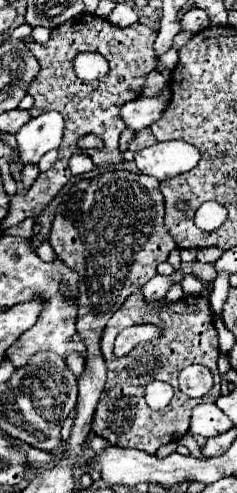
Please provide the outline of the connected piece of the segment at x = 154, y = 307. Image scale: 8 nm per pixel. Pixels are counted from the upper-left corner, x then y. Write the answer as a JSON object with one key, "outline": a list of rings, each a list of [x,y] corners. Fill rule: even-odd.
{"outline":[[[138,288],[134,294],[130,294],[130,300],[126,300],[120,310],[110,318],[106,330],[102,332],[100,348],[104,354],[104,360],[108,364],[108,380],[102,390],[102,398],[94,412],[92,432],[108,440],[110,444],[118,444],[124,448],[138,448],[148,454],[154,454],[162,444],[180,440],[190,426],[190,410],[202,402],[216,402],[220,398],[220,376],[216,360],[220,356],[218,352],[218,334],[214,328],[214,312],[210,308],[210,302],[206,296],[184,296],[178,302],[172,302],[165,306],[162,300],[146,302],[142,298],[142,288]],[[134,322],[150,322],[164,324],[164,332],[160,338],[154,338],[146,344],[136,346],[124,356],[114,356],[114,338],[122,328],[132,326]],[[188,364],[202,364],[208,366],[214,376],[214,388],[202,396],[202,398],[188,398],[178,388],[178,374],[180,366]],[[152,380],[164,380],[172,384],[174,398],[168,404],[168,408],[152,410],[144,402],[144,388]]]}

